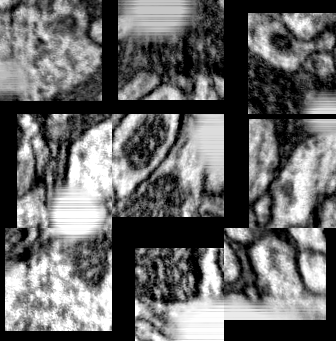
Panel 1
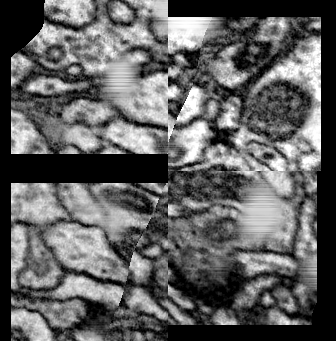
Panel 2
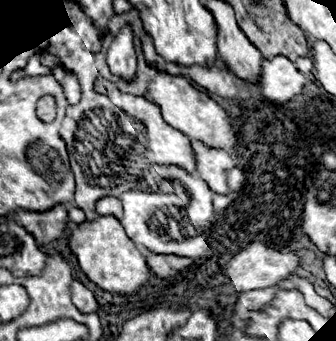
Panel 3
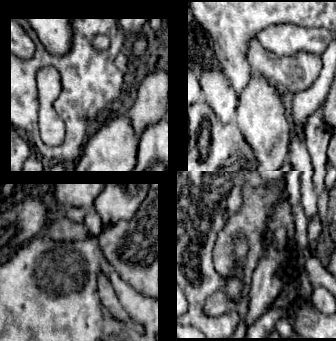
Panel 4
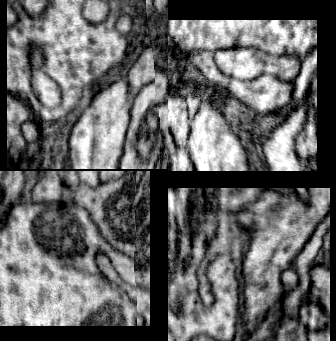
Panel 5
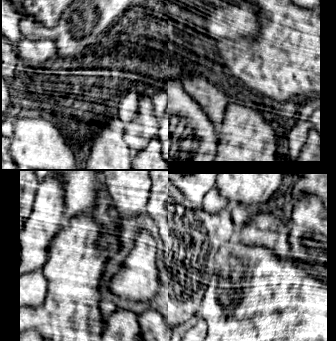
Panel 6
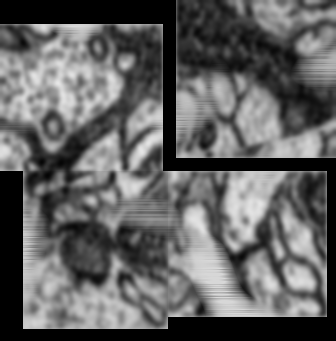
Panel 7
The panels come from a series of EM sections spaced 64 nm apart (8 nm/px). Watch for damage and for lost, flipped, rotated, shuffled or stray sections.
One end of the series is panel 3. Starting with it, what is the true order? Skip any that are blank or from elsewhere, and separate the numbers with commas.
3, 6, 1, 7, 5, 4, 2

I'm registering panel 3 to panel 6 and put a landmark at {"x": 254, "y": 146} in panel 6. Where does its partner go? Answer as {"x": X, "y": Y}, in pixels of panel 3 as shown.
{"x": 108, "y": 266}

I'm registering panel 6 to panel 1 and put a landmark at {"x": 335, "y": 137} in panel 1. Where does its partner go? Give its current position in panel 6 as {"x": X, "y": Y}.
{"x": 31, "y": 132}

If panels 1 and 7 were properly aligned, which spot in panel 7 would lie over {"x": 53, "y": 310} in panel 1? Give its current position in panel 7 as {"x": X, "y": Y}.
{"x": 52, "y": 315}

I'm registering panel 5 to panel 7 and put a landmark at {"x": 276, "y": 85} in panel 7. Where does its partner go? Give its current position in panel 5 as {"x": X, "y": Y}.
{"x": 224, "y": 120}

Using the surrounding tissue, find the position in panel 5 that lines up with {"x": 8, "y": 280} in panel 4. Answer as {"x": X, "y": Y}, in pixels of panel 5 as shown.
{"x": 4, "y": 239}

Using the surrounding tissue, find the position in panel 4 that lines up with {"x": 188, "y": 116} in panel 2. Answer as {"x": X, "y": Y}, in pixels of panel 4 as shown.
{"x": 96, "y": 191}

